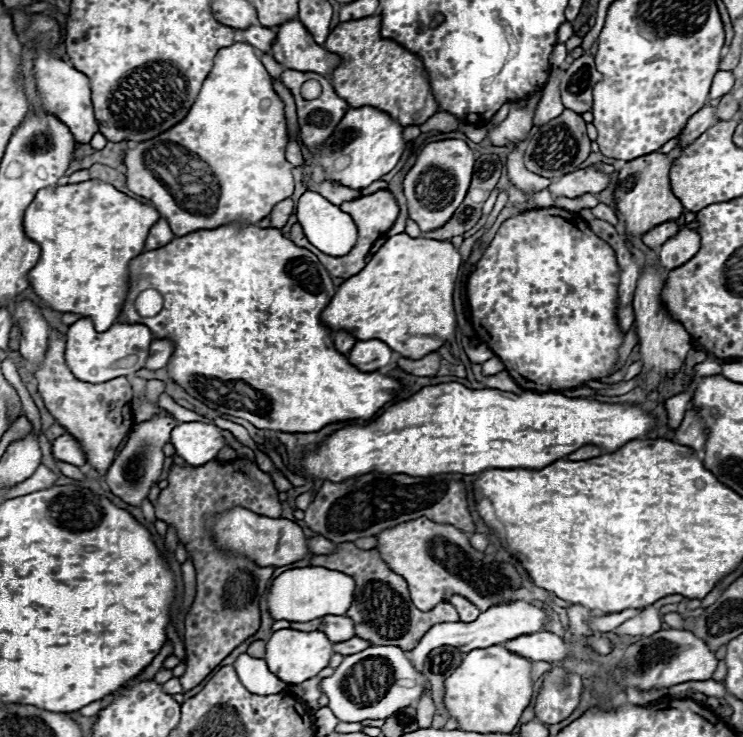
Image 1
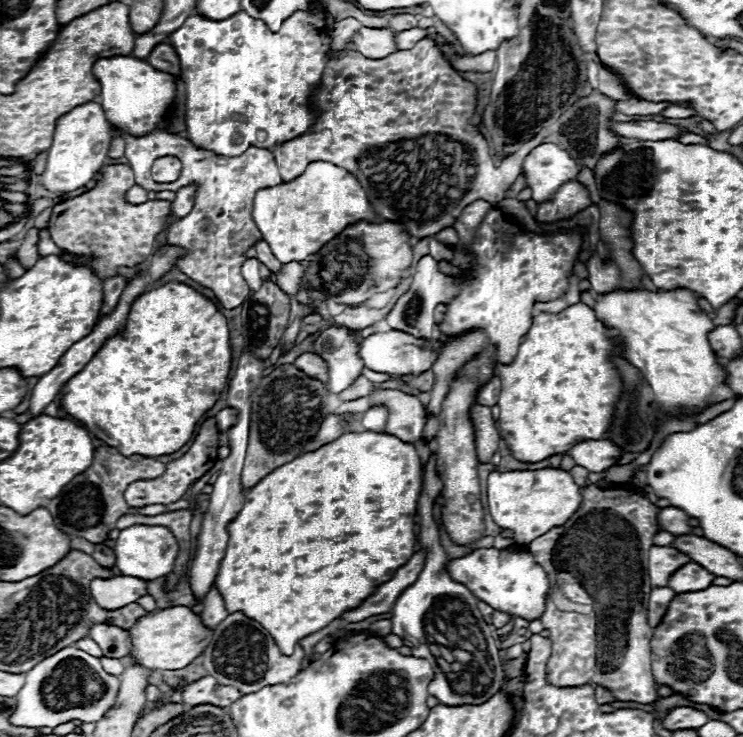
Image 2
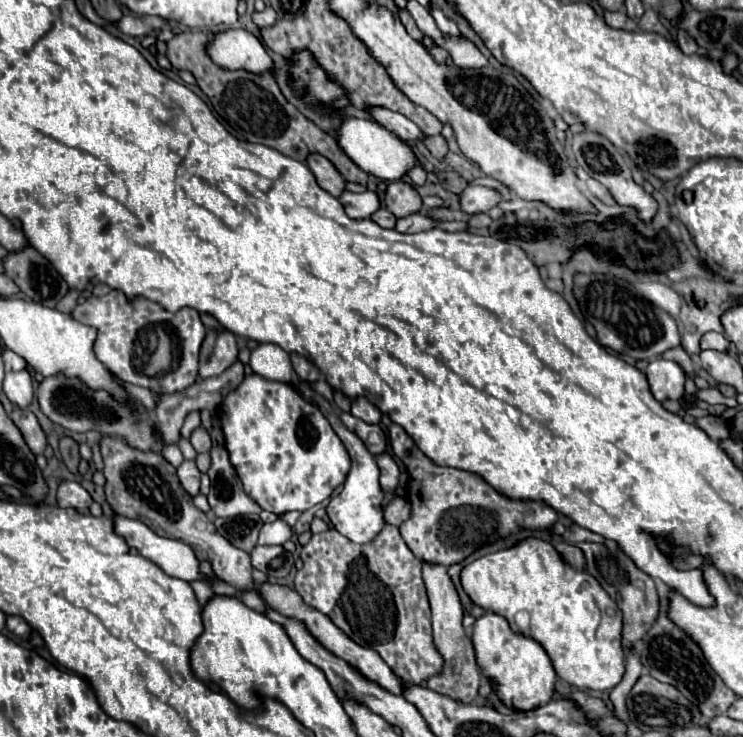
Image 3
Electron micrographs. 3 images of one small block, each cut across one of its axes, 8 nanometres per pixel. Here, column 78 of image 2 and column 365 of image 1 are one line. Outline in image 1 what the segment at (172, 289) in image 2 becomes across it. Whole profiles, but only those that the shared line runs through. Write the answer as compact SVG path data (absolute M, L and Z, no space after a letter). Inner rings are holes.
M228 224L228 226L220 226L216 230L198 230L180 238L174 238L170 244L144 252L140 254L132 264L130 264L130 272L132 272L132 286L128 292L128 298L124 302L122 314L126 316L126 322L130 324L146 324L152 334L156 338L170 338L176 348L174 354L168 362L168 372L172 382L180 384L190 396L206 402L212 410L216 410L218 414L228 414L228 416L238 416L248 420L250 424L254 424L260 430L280 430L280 432L318 432L328 424L334 422L344 422L344 420L370 420L376 416L376 412L390 402L392 398L398 396L398 392L404 390L402 382L396 378L390 378L386 374L380 372L358 372L358 368L354 368L348 362L348 356L342 356L336 348L334 348L334 340L332 340L332 330L326 328L326 324L322 324L322 312L324 308L330 304L332 296L336 294L336 286L332 284L332 278L328 274L328 270L320 264L320 260L306 248L298 248L292 240L288 240L282 230L278 228L260 228L260 226L246 226L240 228L238 224ZM154 288L164 296L164 308L152 316L152 318L142 318L136 308L134 308L134 300L140 292Z

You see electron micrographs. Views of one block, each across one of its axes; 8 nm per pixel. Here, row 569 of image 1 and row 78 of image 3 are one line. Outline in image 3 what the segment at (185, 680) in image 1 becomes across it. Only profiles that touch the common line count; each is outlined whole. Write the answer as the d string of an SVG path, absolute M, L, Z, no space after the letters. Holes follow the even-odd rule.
M182 32L176 34L168 42L168 60L176 70L188 70L194 74L200 90L208 96L212 102L222 126L238 140L264 144L268 148L274 148L282 152L284 156L290 156L298 162L306 162L308 154L322 154L326 156L338 172L344 176L346 182L358 182L366 186L366 172L362 172L338 146L338 142L324 130L320 130L312 120L308 120L296 106L292 106L284 94L280 92L276 80L268 74L258 76L244 70L224 70L216 66L204 52L206 42L212 38L212 32Z

